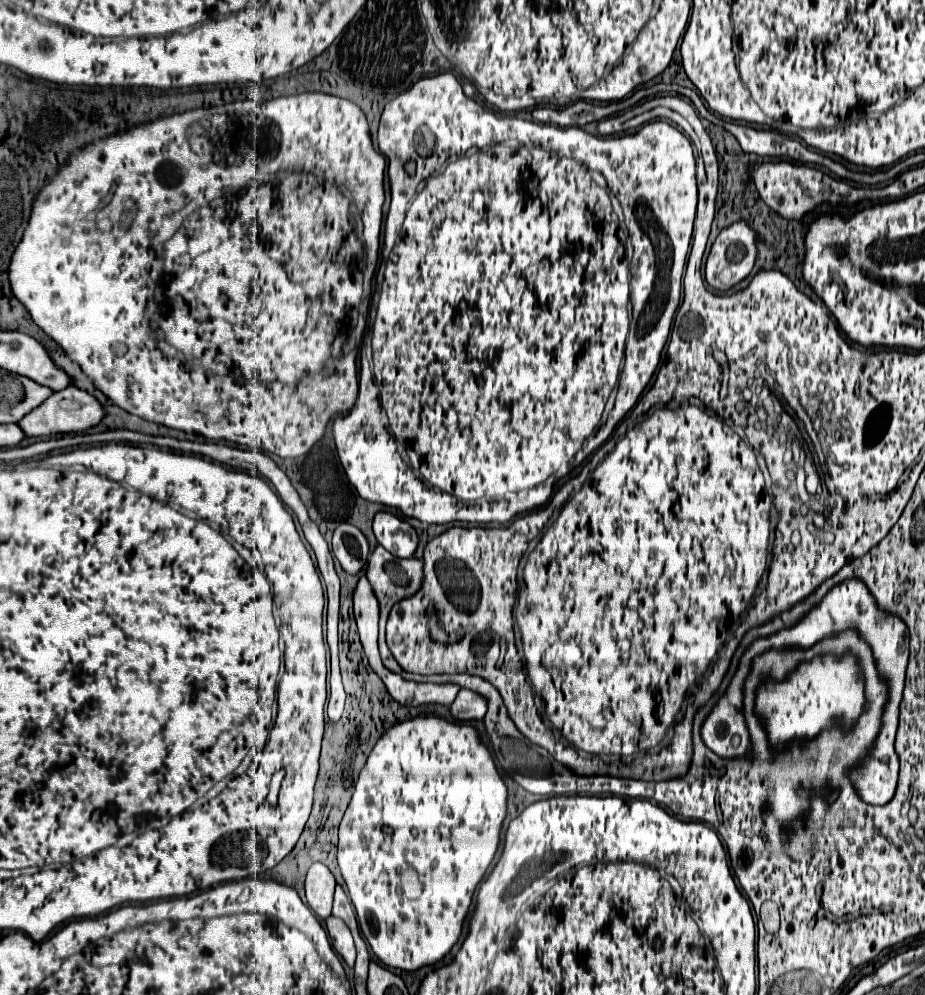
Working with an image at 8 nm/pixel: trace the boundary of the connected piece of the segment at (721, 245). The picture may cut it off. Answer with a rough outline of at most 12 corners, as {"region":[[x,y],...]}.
{"region":[[723,228],[707,256],[707,284],[733,288],[749,276],[755,232]]}

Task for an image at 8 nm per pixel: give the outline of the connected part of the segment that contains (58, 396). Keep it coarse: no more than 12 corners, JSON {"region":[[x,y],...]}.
{"region":[[67,386],[19,420],[25,436],[87,430],[101,404]]}

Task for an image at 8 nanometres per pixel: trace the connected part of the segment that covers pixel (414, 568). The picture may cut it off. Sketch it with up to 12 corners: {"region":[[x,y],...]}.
{"region":[[377,546],[365,576],[379,602],[417,592],[417,558],[395,558]]}

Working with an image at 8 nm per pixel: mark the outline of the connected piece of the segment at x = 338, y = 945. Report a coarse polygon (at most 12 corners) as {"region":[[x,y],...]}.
{"region":[[325,920],[335,952],[347,966],[355,964],[355,944],[347,924]]}

